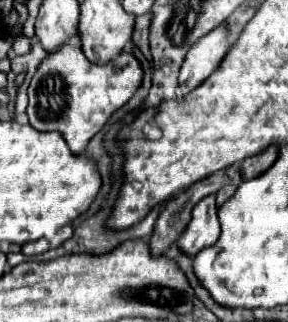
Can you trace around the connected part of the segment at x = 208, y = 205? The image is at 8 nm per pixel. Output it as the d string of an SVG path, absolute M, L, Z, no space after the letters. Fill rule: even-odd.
M209 195L193 207L191 223L179 237L177 247L187 257L195 257L201 249L215 245L215 241L219 239L219 233L221 229L219 229L219 219L217 219L215 197Z

